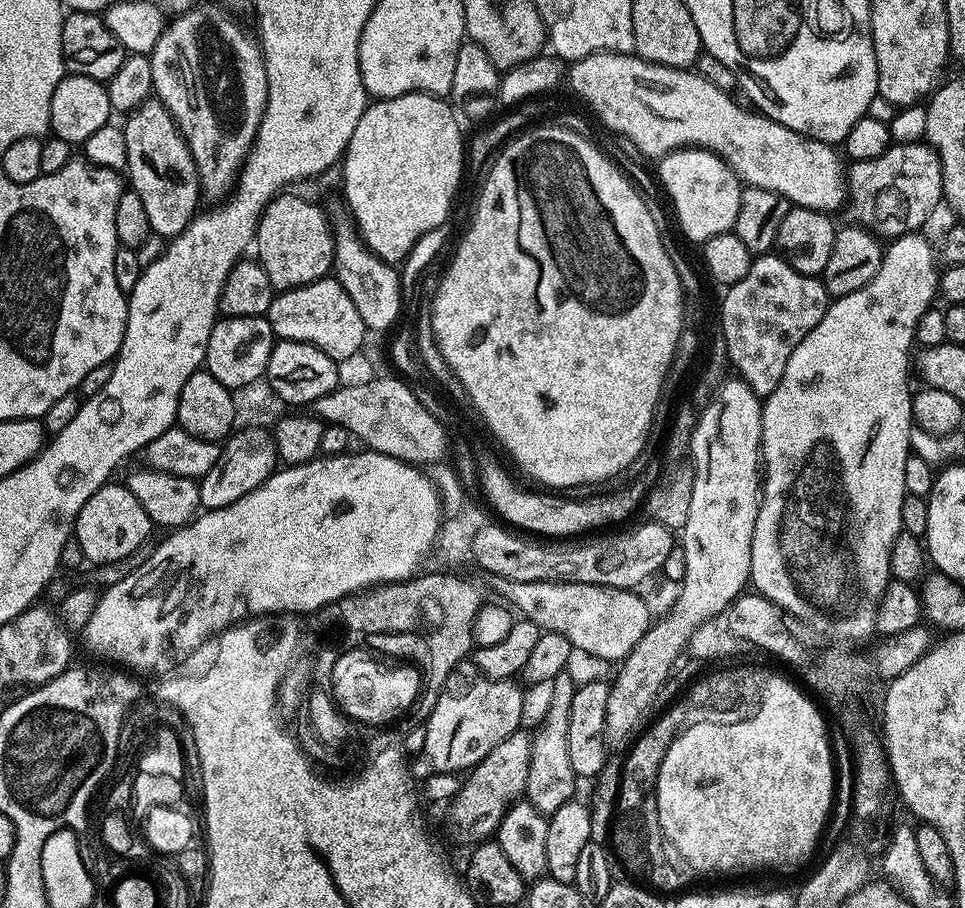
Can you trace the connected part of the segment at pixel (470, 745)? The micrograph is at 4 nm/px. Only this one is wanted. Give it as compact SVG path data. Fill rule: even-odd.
M453 670L449 672L443 688L439 689L436 705L432 713L426 717L426 742L424 743L423 755L428 756L431 766L438 772L463 773L471 770L480 763L498 742L510 738L510 734L521 731L520 719L524 716L524 692L516 685L515 679L491 680L479 670L464 672L465 670Z

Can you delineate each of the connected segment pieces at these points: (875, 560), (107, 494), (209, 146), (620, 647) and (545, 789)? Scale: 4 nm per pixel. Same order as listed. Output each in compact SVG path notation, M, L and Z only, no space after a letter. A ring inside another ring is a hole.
M907 232L891 241L892 245L884 248L884 257L878 266L878 274L866 286L854 290L854 294L835 297L829 303L826 314L822 314L822 322L794 346L794 354L790 354L790 362L786 362L786 374L782 374L782 382L774 386L770 395L762 400L762 495L758 518L754 522L754 534L750 546L750 584L759 595L764 596L781 613L787 614L793 620L801 620L808 628L816 631L820 639L819 646L826 657L828 666L838 674L841 680L853 681L866 671L873 674L874 666L863 664L852 655L855 644L864 640L864 636L876 630L879 606L882 602L890 581L891 554L902 531L902 498L905 496L905 471L907 458L912 452L910 446L910 430L914 426L912 416L913 389L908 389L908 351L914 348L918 318L933 307L940 287L941 265L936 265L938 248L931 244L920 232Z
M116 483L102 485L76 516L74 539L81 547L85 561L89 565L92 563L92 566L126 558L126 554L138 550L138 546L149 543L148 535L154 532L152 519L146 514L146 510L142 510L142 502L138 502L138 498L134 498L134 494L130 494L123 483Z
M197 3L195 8L175 17L165 27L150 54L154 70L152 90L155 99L167 106L186 138L200 175L201 189L207 195L209 192L212 196L220 196L216 198L227 197L235 185L236 178L244 167L244 159L248 157L252 143L256 141L256 131L262 122L262 114L268 101L263 51L257 37L253 33L251 36L235 19L237 17L223 3Z
M502 577L495 578L494 585L509 601L504 600L517 613L520 611L519 615L523 619L534 622L545 632L562 634L572 643L577 653L585 652L586 655L597 656L600 660L622 661L638 645L650 625L648 604L636 590L607 588L605 585L564 584L562 581L514 582Z
M560 684L551 685L552 701L548 704L548 714L544 718L542 728L533 737L531 760L528 763L528 777L524 787L526 799L534 805L539 812L550 814L558 810L570 799L577 795L576 783L578 777L574 766L570 766L570 746L566 746L566 738L572 721L572 705L577 685Z

